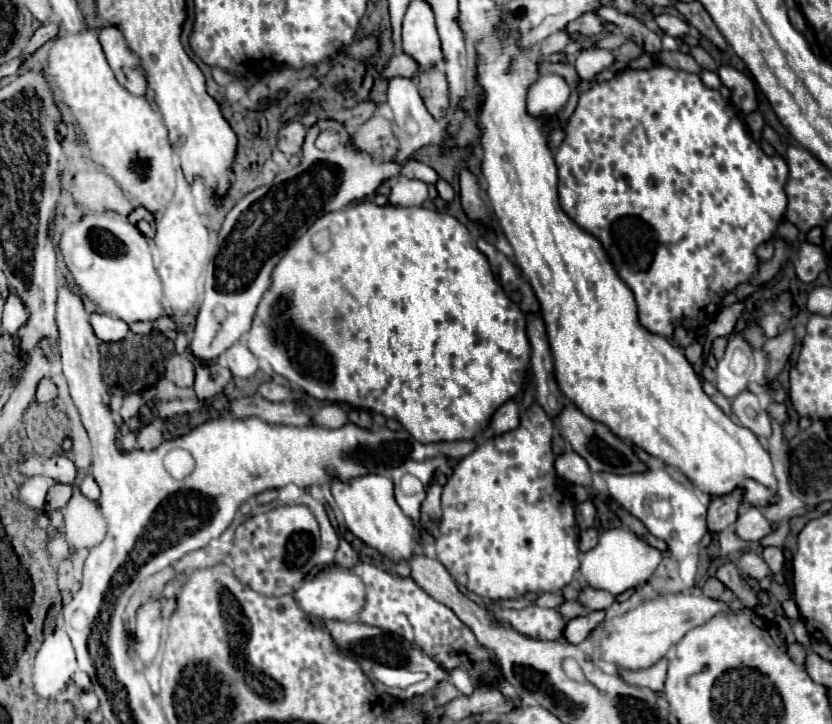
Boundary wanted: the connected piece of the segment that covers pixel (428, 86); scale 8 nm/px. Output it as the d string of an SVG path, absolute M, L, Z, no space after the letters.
M430 67L418 75L418 89L424 99L426 109L434 119L442 119L450 111L450 97L448 97L448 81L442 69Z

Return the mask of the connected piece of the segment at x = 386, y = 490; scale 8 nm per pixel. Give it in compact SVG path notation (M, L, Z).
M374 473L354 477L350 481L340 481L338 477L332 477L330 491L354 537L376 547L384 555L392 555L394 559L400 559L400 561L410 559L410 555L414 553L416 527L398 507L396 499L394 499L394 483L390 477L374 475Z

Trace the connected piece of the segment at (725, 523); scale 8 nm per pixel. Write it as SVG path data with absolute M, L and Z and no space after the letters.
M736 489L730 495L712 497L708 513L706 513L708 531L718 533L718 531L724 531L726 527L734 525L734 519L738 519L740 505L742 505L742 489Z

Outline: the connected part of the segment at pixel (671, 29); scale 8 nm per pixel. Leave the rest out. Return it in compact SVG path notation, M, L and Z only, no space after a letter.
M658 15L656 23L662 27L666 35L672 35L672 37L684 37L688 35L688 29L690 29L686 19L674 17L674 15Z

